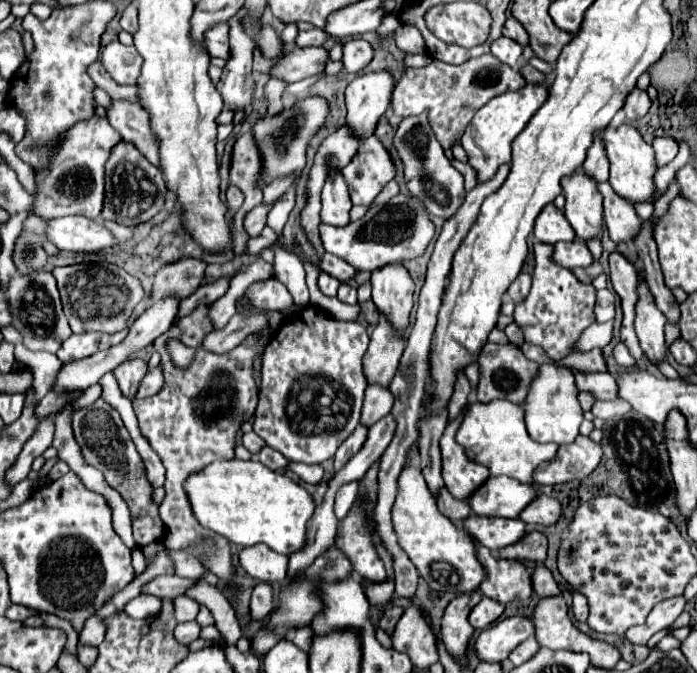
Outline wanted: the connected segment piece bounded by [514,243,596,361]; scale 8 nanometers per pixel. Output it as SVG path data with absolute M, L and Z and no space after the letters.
M534 245L536 269L532 273L532 289L524 301L516 303L514 321L522 329L526 343L542 347L550 359L560 361L564 355L570 353L572 343L580 337L580 333L594 323L592 307L596 301L596 289L592 285L580 283L570 269L556 265L552 261L552 253L552 245Z

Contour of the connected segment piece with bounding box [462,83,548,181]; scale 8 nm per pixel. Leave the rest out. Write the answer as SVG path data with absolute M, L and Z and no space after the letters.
M528 83L520 91L498 95L492 101L488 101L482 109L478 109L478 113L474 115L474 119L470 121L470 125L462 135L462 147L468 153L468 163L478 171L478 181L486 181L494 177L498 167L510 161L512 141L518 137L518 133L522 133L530 117L534 117L534 113L546 103L546 97L548 97L548 89L542 89L542 85Z

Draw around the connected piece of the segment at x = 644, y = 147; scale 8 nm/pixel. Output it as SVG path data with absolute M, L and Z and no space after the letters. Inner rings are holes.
M620 125L618 129L606 127L600 137L604 139L606 145L606 155L610 159L610 185L612 189L626 201L630 203L646 203L652 201L656 195L656 185L654 185L654 175L658 171L656 159L654 159L654 149L648 145L642 135L630 127L630 125Z

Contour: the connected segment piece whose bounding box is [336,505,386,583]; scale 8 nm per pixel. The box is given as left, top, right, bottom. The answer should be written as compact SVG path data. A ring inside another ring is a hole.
M358 505L344 517L342 529L336 537L336 545L344 549L346 557L352 561L356 573L366 581L384 581L386 571L378 555L374 555L372 535L364 525L364 513Z

